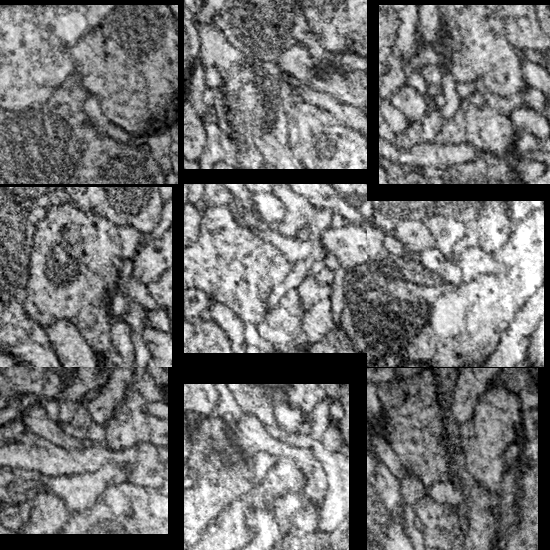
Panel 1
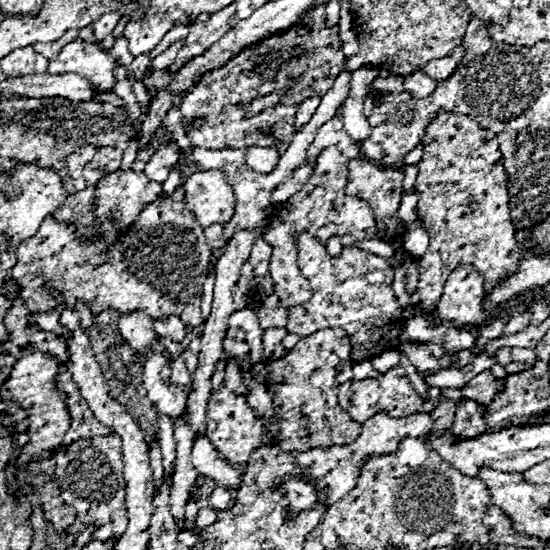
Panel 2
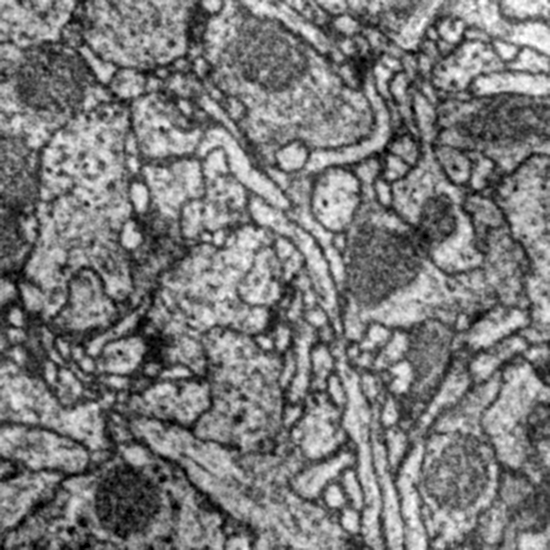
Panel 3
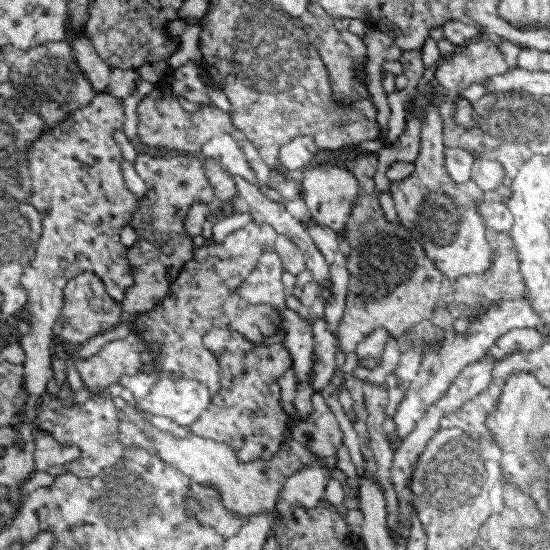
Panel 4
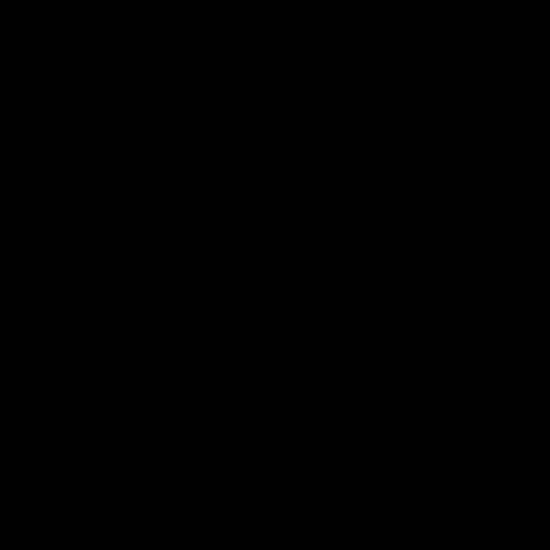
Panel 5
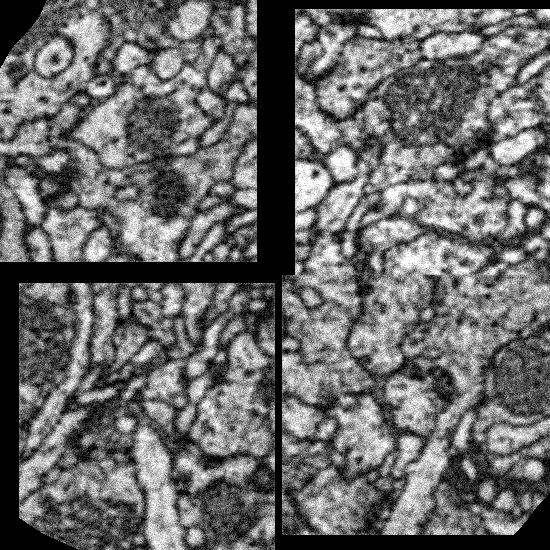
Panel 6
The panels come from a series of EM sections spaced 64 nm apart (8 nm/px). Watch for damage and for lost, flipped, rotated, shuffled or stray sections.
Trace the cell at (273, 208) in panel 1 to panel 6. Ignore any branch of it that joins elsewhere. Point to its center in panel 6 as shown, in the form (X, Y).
(341, 163)

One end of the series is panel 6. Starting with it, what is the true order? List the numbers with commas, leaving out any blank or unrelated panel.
6, 4, 3, 2, 1

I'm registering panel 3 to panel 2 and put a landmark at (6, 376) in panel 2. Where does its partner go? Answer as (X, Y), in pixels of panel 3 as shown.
(543, 376)

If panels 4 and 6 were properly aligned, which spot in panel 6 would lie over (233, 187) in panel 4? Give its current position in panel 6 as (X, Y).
(378, 235)

